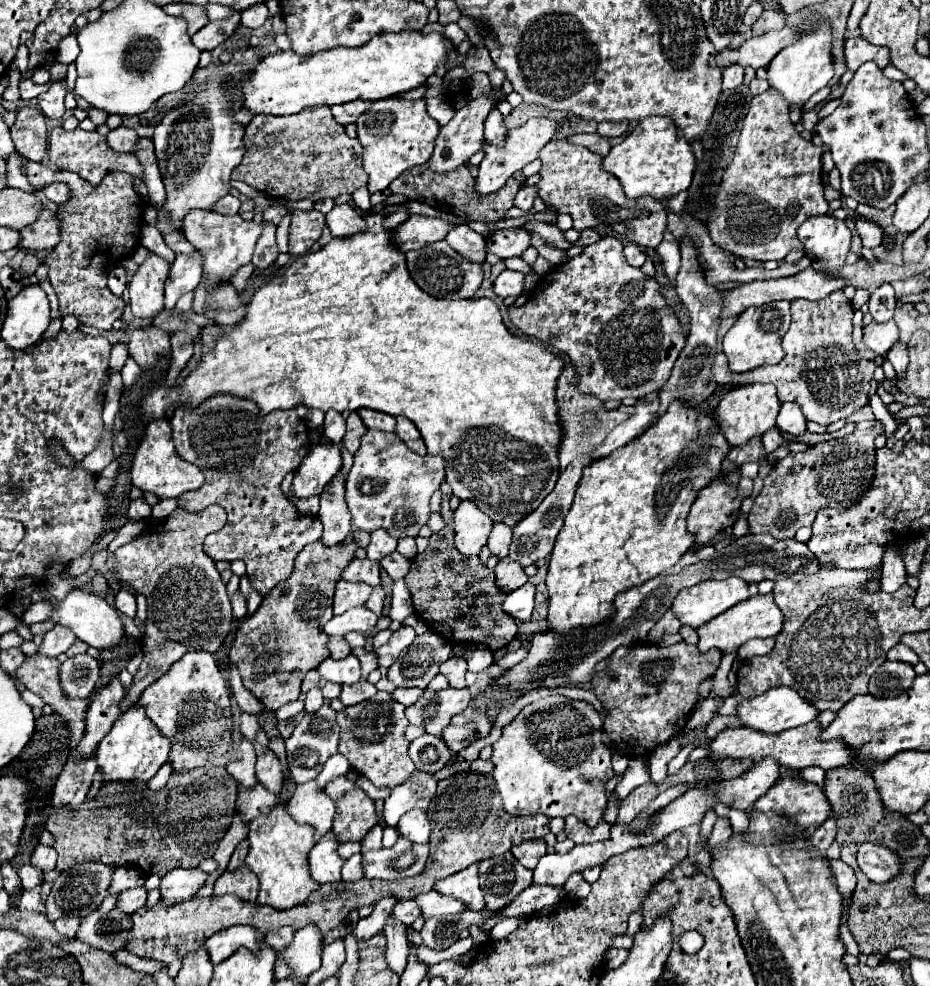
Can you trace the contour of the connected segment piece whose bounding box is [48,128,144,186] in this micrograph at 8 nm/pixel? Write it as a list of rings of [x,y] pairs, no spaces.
[[[54,128],[52,134],[50,134],[50,146],[48,146],[48,154],[50,154],[50,162],[56,164],[60,170],[70,170],[70,172],[76,172],[80,174],[84,180],[88,180],[90,184],[100,184],[102,178],[108,174],[108,172],[126,172],[126,174],[132,174],[136,178],[144,178],[144,166],[140,166],[140,162],[136,160],[134,154],[118,154],[114,152],[108,142],[106,142],[106,136],[98,134],[96,130],[94,132],[86,132],[86,130],[72,130],[72,132],[66,132],[64,128]]]

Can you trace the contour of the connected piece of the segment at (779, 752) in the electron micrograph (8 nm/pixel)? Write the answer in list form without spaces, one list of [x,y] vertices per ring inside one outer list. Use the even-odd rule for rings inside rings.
[[[818,720],[808,722],[800,728],[792,728],[792,730],[784,730],[780,734],[760,734],[758,730],[746,730],[746,728],[728,728],[724,732],[718,734],[718,738],[714,738],[710,742],[710,750],[712,750],[712,760],[722,760],[722,758],[750,758],[752,762],[760,762],[762,758],[770,756],[774,760],[778,760],[782,766],[788,766],[792,770],[802,770],[806,766],[820,766],[824,770],[830,768],[840,768],[840,766],[848,766],[848,758],[852,758],[852,754],[848,754],[848,746],[844,746],[844,742],[840,740],[820,740],[822,726]]]

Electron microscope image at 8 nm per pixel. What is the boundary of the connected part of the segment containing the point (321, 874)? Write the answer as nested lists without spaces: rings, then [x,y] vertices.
[[[328,832],[320,842],[310,850],[310,872],[312,878],[320,884],[340,882],[340,870],[344,866],[344,858],[340,858],[336,834]]]

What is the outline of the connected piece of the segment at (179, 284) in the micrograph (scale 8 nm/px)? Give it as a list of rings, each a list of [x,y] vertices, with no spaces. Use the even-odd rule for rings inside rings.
[[[194,250],[194,254],[180,254],[176,262],[170,268],[170,276],[166,280],[166,308],[174,308],[176,300],[192,292],[200,280],[202,280],[202,268],[204,268],[204,254],[200,250]]]

